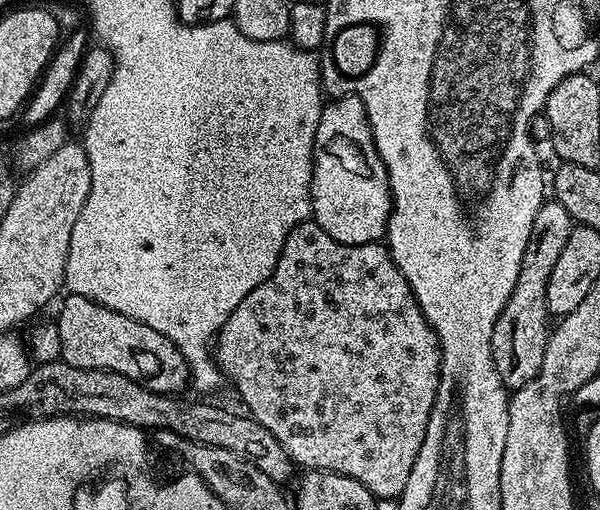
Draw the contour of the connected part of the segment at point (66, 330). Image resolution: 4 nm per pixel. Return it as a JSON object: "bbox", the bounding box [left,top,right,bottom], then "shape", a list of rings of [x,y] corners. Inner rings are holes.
{"bbox":[57,294,188,394],"shape":[[[70,294],[64,295],[64,297],[63,305],[59,308],[57,327],[60,334],[60,357],[69,366],[125,374],[133,382],[137,382],[154,392],[179,394],[182,393],[183,387],[188,387],[187,363],[181,350],[177,350],[177,346],[173,342],[169,342],[169,338],[165,338],[165,334],[157,334],[157,330],[153,330],[153,326],[145,326],[145,322],[125,318],[125,314],[117,314],[89,298]]]}

